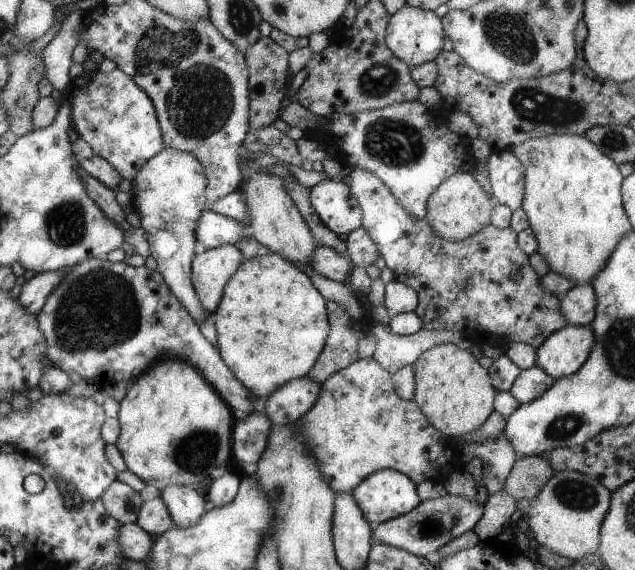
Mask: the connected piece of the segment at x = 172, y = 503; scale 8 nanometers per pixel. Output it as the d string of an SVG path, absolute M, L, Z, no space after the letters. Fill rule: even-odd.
M170 485L160 492L168 505L176 526L189 529L200 522L207 513L205 497L198 489L188 485Z

